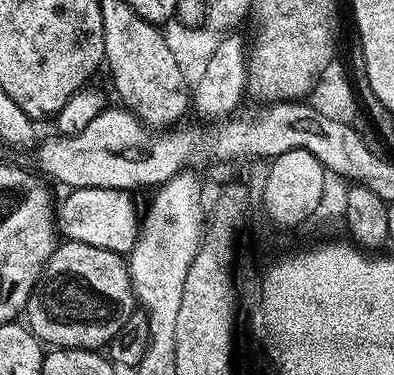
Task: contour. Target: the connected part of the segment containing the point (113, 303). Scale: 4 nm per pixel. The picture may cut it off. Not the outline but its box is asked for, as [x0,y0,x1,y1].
[23,241,134,349]

